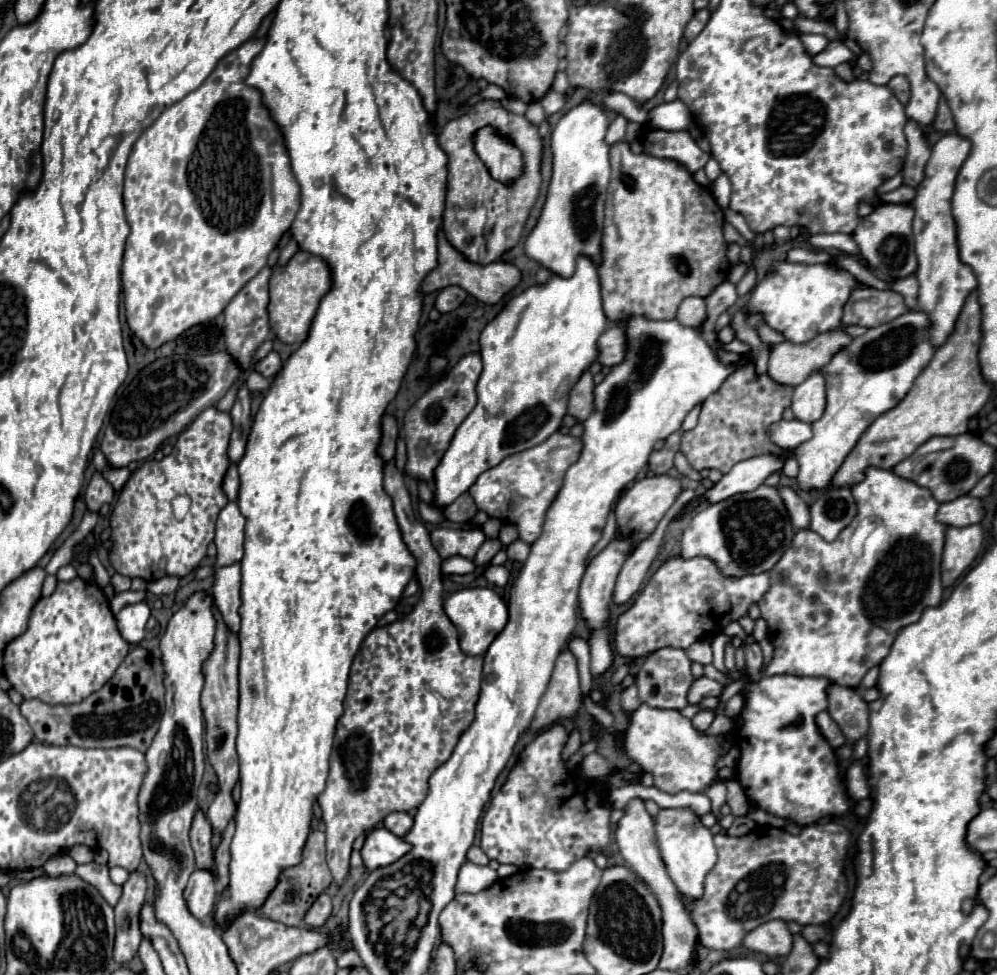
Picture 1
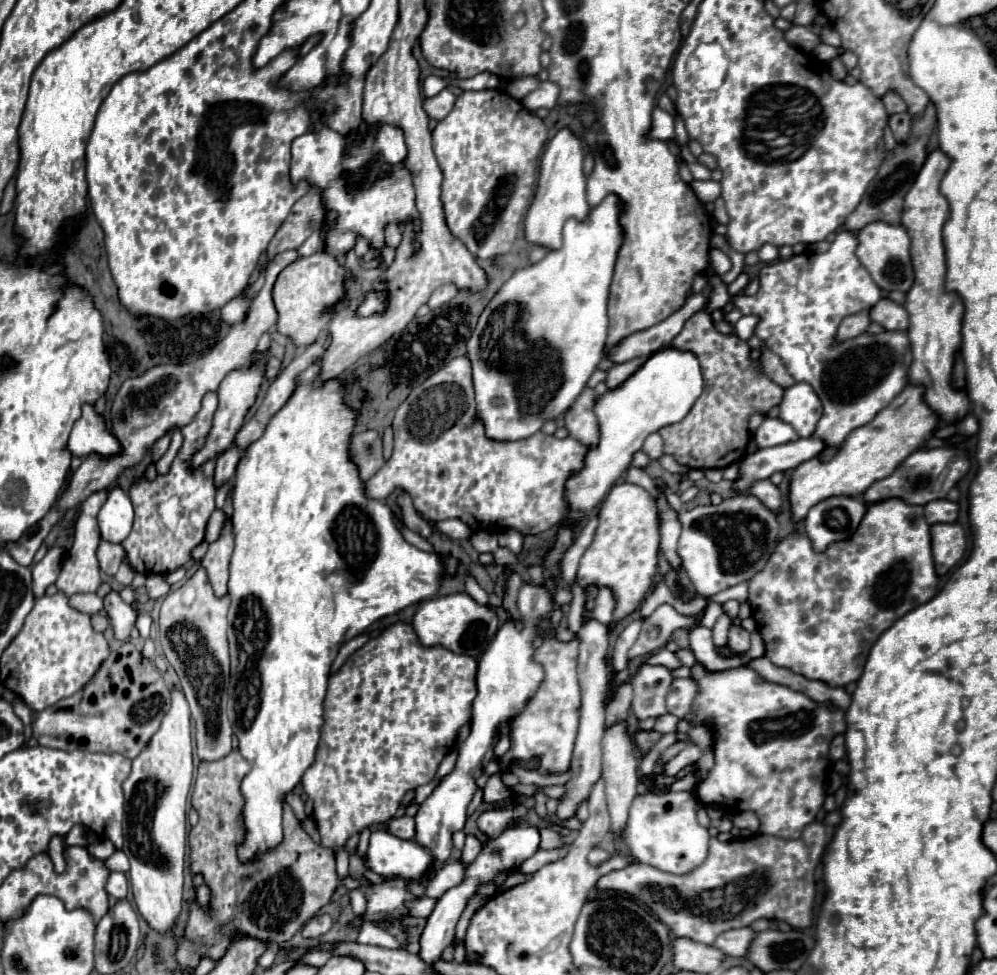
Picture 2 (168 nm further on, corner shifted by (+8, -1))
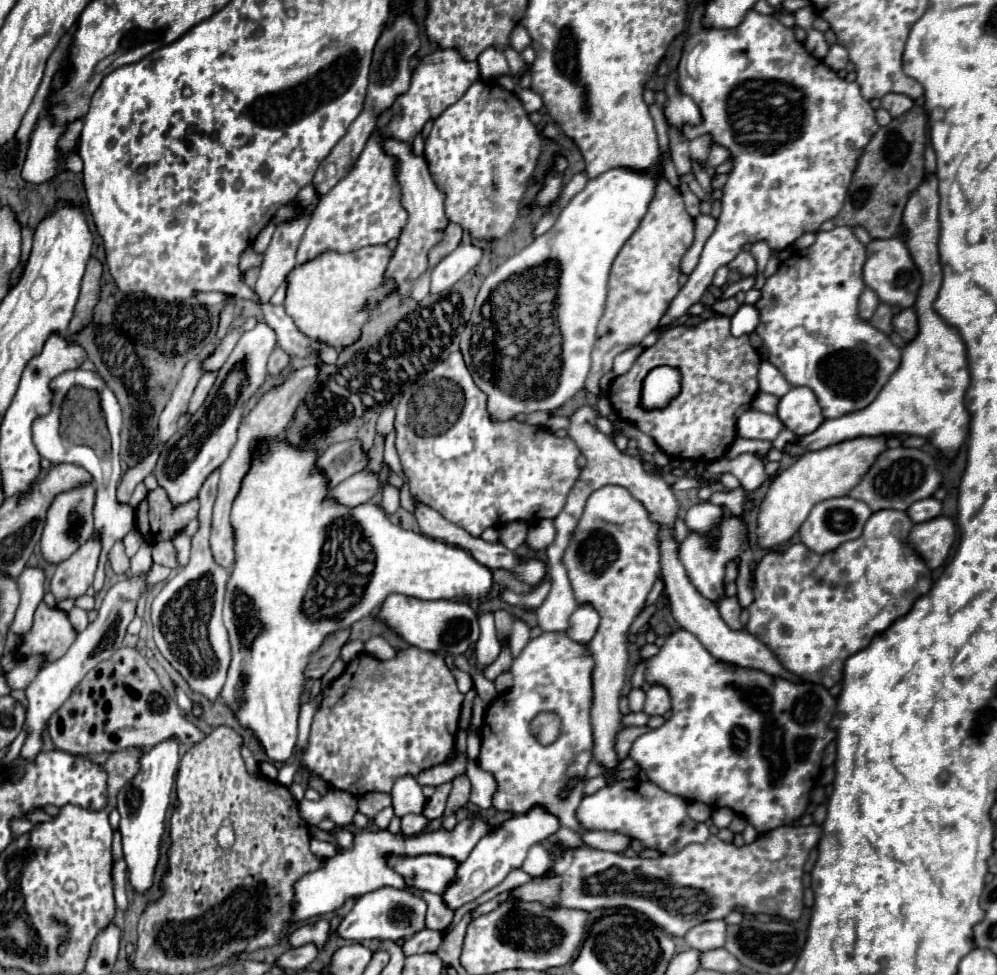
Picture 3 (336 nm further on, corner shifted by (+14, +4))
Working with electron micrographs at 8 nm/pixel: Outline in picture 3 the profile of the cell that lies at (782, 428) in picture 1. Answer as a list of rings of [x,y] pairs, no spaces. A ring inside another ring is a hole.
[[[750,409],[740,415],[738,419],[738,435],[744,439],[762,439],[762,441],[774,441],[776,435],[782,429],[782,421],[774,415]]]

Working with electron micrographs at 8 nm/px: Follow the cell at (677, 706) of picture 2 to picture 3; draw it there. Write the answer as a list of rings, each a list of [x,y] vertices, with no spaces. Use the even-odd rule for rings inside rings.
[[[654,685],[646,693],[646,703],[642,709],[646,715],[666,715],[670,711],[670,695],[664,687]]]

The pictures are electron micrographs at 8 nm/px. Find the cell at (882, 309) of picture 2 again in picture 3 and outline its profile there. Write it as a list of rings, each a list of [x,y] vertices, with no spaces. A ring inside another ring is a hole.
[[[904,309],[894,317],[894,331],[910,343],[918,335],[918,323],[916,323],[916,311],[914,309]]]

